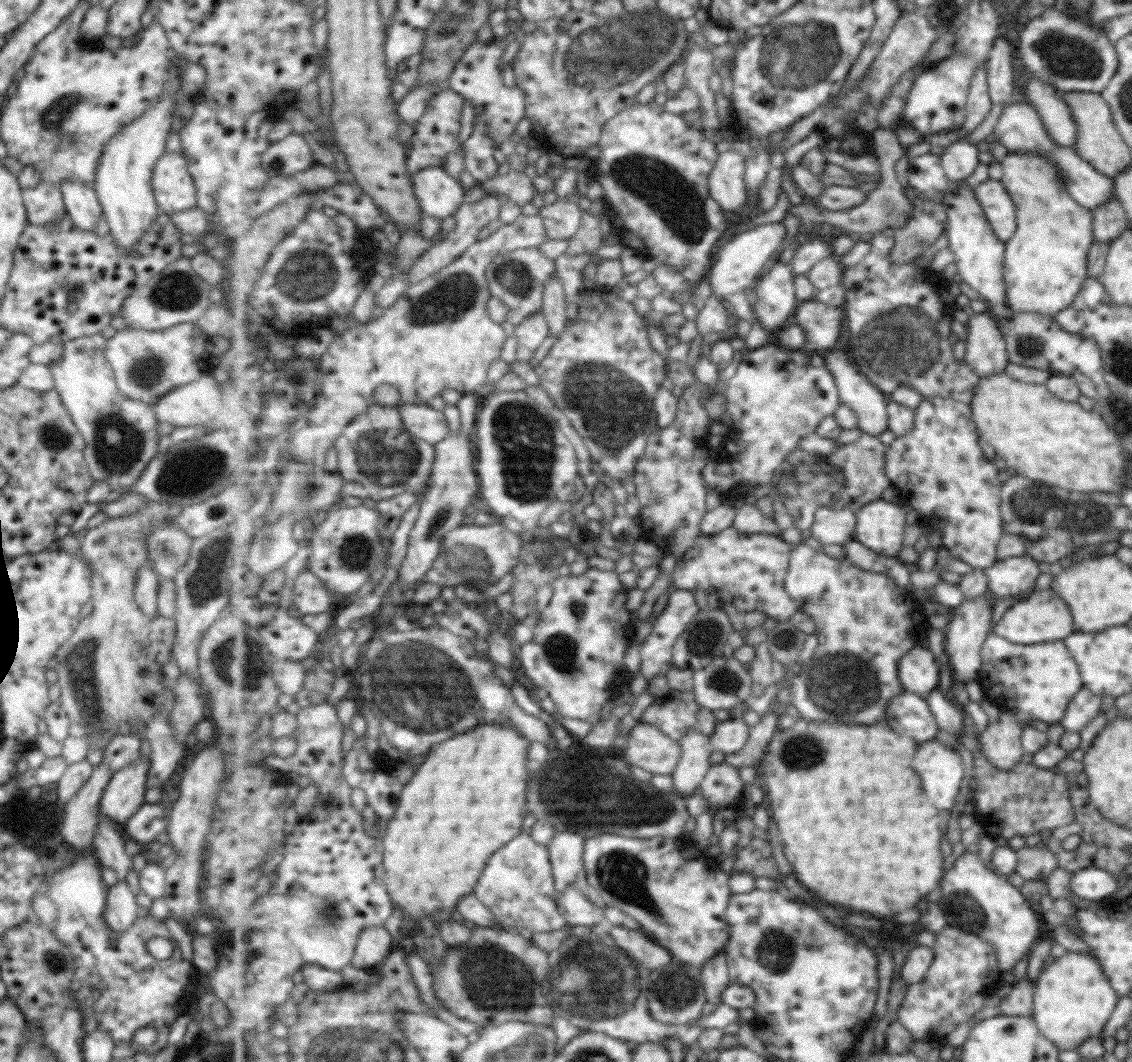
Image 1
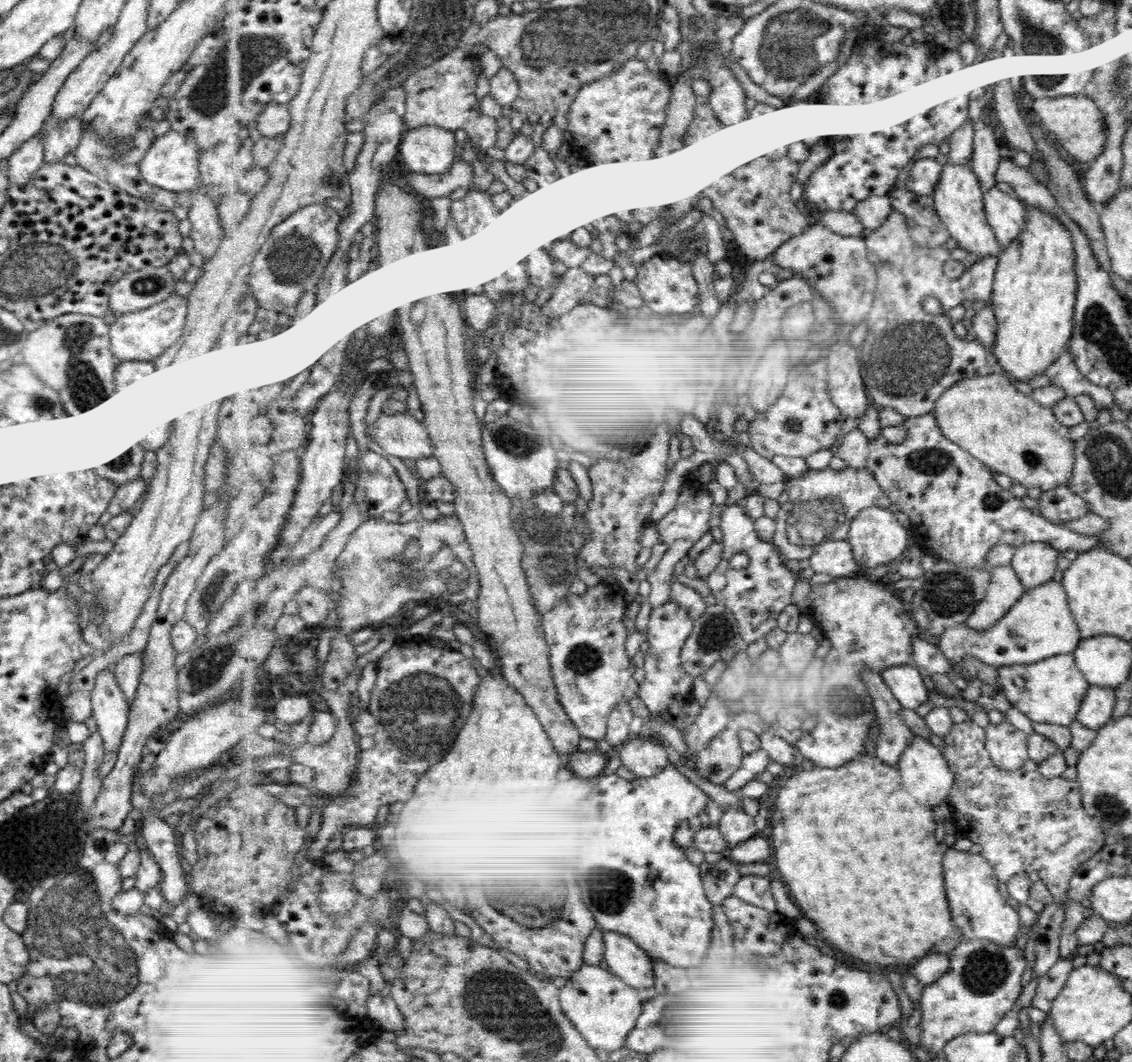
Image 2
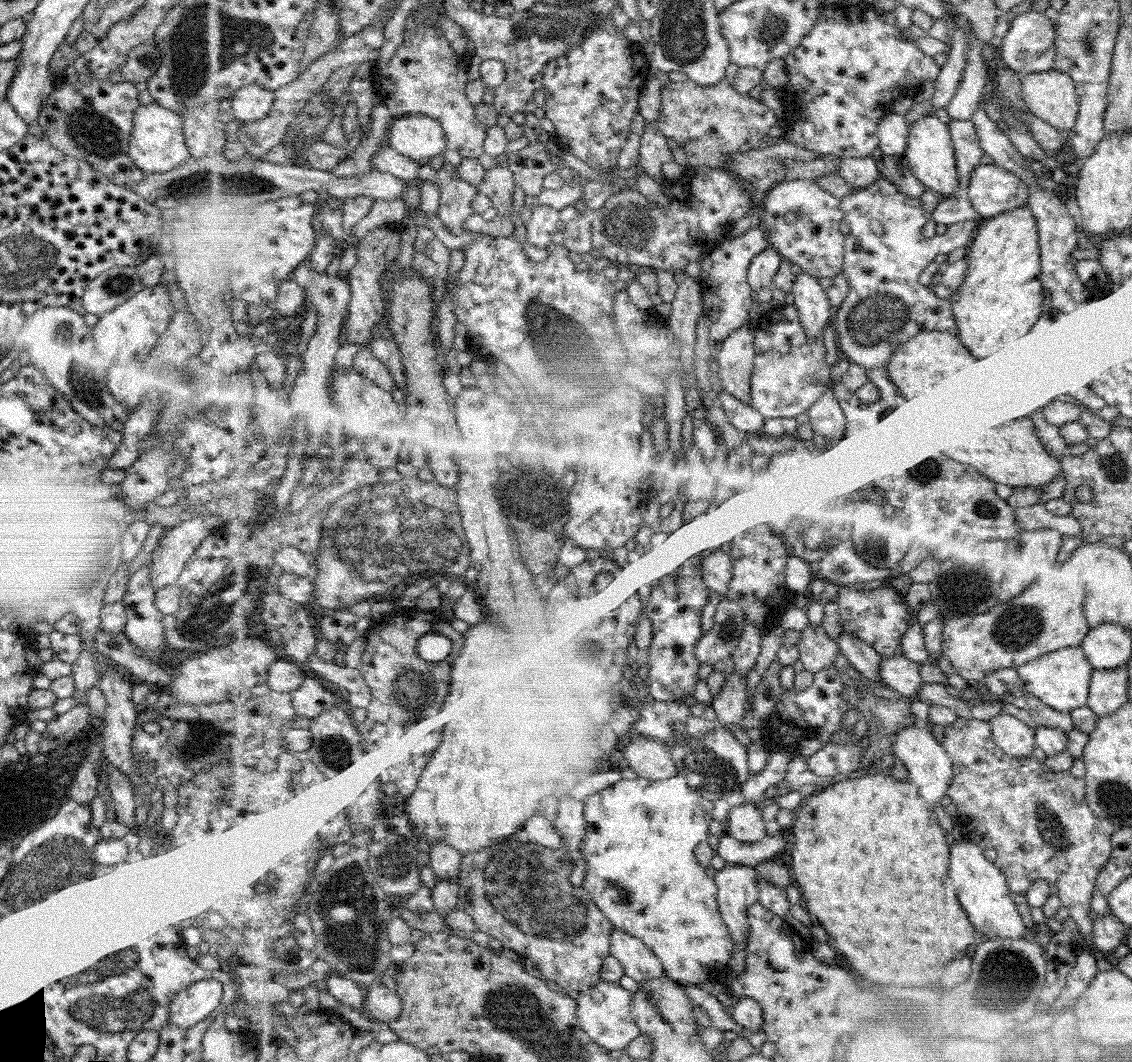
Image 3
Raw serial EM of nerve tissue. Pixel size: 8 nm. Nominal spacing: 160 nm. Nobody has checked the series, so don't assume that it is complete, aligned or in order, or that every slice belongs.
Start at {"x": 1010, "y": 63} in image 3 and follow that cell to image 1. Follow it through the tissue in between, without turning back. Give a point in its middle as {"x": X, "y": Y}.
{"x": 1056, "y": 48}

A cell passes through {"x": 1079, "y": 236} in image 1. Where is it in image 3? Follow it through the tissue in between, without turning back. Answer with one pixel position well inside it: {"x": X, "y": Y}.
{"x": 997, "y": 306}

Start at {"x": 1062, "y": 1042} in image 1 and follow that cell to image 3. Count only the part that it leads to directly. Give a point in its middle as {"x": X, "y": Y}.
{"x": 1112, "y": 1012}

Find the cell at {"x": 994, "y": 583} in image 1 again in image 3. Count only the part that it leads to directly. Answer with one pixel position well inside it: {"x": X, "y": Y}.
{"x": 1034, "y": 552}

